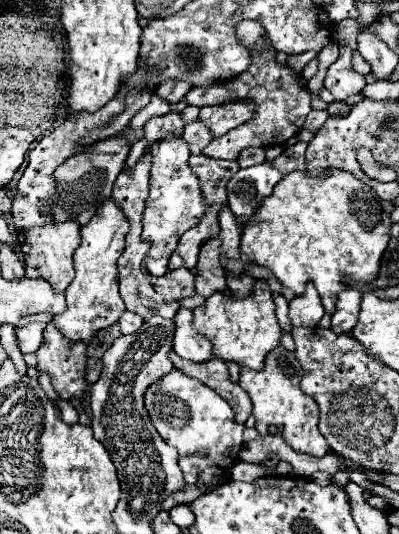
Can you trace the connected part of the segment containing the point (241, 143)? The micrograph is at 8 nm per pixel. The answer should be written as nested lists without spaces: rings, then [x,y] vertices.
[[[241,21],[235,29],[239,35],[239,43],[243,43],[251,51],[251,67],[239,75],[237,79],[229,83],[213,83],[205,87],[193,87],[185,95],[187,105],[195,107],[205,107],[205,105],[215,105],[215,103],[231,103],[235,99],[251,99],[255,103],[255,115],[249,119],[245,125],[239,125],[227,143],[217,145],[217,155],[207,155],[215,159],[237,159],[239,153],[247,147],[273,147],[273,145],[283,145],[287,139],[295,137],[303,123],[307,113],[311,111],[309,105],[309,93],[297,83],[297,71],[293,71],[289,65],[279,65],[275,61],[277,51],[263,39],[263,25],[257,21]]]

